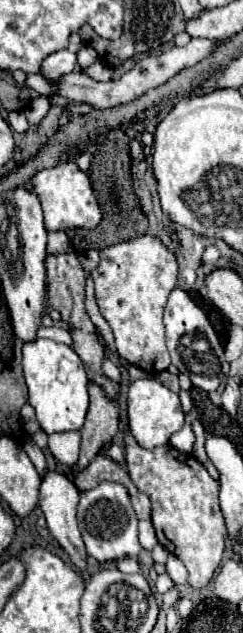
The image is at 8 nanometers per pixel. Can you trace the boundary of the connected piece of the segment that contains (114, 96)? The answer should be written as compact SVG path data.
M193 38L183 48L173 48L173 50L167 50L167 52L159 54L159 56L143 58L141 62L137 62L137 66L133 66L133 70L129 70L127 74L123 74L115 82L111 82L111 80L109 82L97 82L97 80L93 80L89 76L65 76L65 78L61 78L61 82L57 82L59 96L65 96L67 100L73 100L73 102L89 102L97 110L105 110L105 108L113 108L113 106L119 106L119 104L127 104L127 102L139 98L141 94L145 94L149 88L157 88L157 86L165 84L169 78L173 78L183 68L189 68L189 66L197 64L199 60L203 60L205 56L209 56L213 52L213 46L215 46L213 40Z

